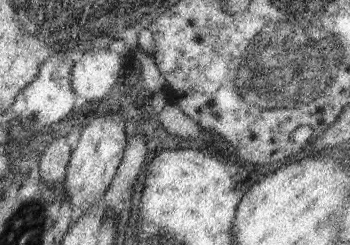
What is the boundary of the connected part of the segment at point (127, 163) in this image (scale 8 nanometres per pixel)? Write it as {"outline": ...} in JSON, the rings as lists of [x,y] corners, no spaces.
{"outline":[[[135,132],[127,137],[127,147],[123,154],[123,159],[119,164],[114,180],[103,197],[107,208],[105,214],[111,215],[122,208],[124,202],[122,193],[126,188],[134,184],[138,174],[142,172],[142,168],[147,164],[148,146],[146,143],[144,134]]]}

